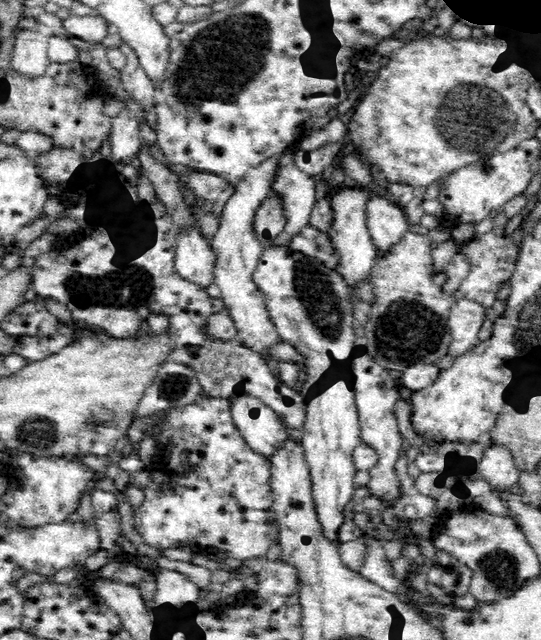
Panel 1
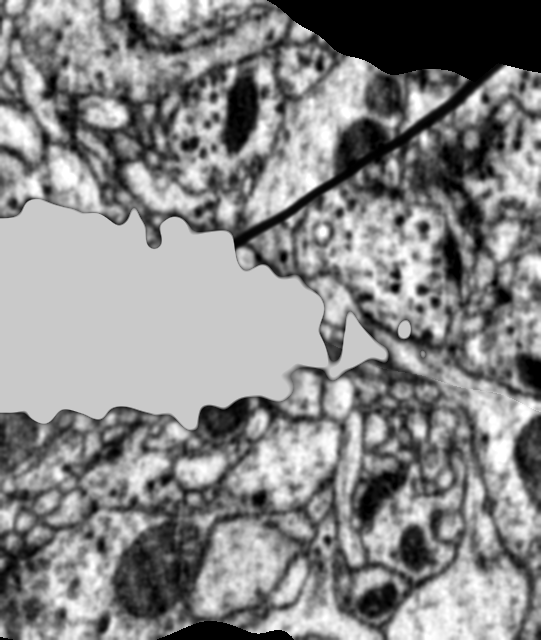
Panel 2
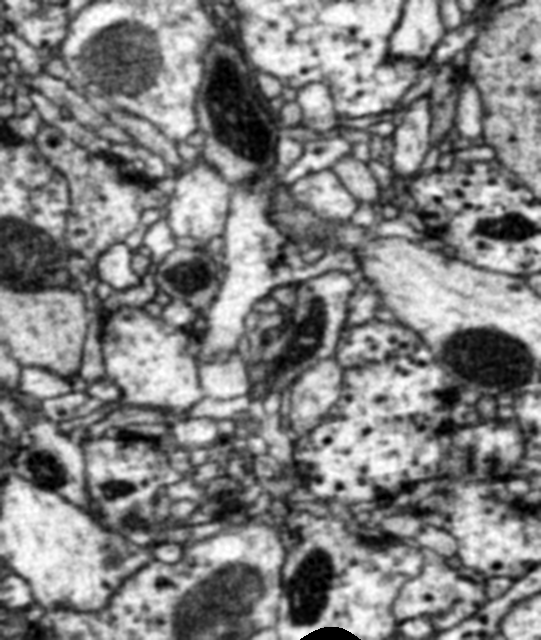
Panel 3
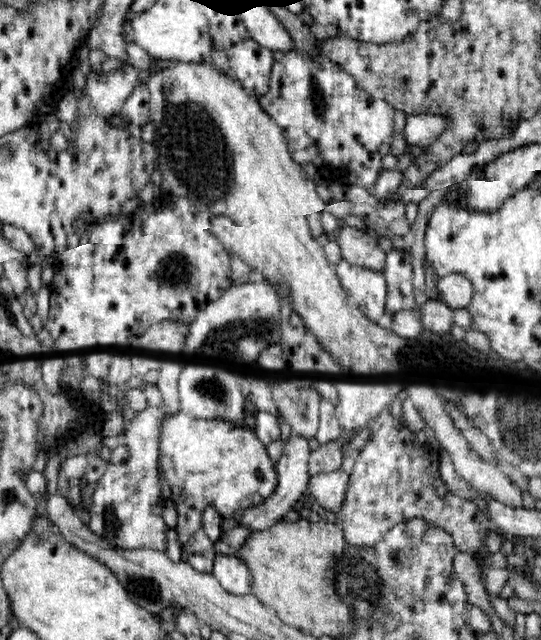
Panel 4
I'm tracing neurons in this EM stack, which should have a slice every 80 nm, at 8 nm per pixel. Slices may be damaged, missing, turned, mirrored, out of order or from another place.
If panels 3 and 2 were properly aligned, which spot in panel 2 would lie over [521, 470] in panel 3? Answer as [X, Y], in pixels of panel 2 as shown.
[456, 127]

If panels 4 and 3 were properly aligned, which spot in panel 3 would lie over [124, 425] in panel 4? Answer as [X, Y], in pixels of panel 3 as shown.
[208, 457]

